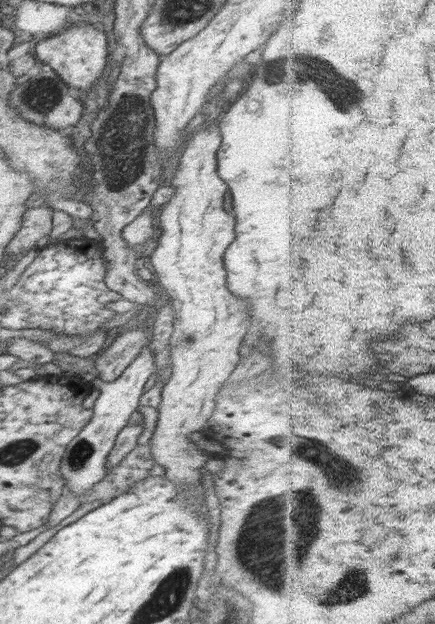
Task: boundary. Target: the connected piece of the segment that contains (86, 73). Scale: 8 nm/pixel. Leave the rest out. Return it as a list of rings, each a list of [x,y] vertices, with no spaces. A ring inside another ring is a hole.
[[[73,22],[64,32],[43,37],[36,46],[36,56],[40,64],[52,67],[70,89],[79,89],[86,96],[86,92],[94,90],[94,84],[100,82],[99,78],[108,62],[106,34],[98,30],[98,26],[92,28],[92,25],[82,26]]]

